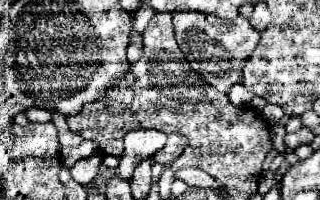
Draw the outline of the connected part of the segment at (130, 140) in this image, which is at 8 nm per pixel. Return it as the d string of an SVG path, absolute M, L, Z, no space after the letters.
M133 130L125 136L125 152L119 158L119 166L115 170L115 174L121 180L131 180L135 166L141 160L151 158L155 152L159 152L167 142L167 134L165 132L157 132L157 130Z

